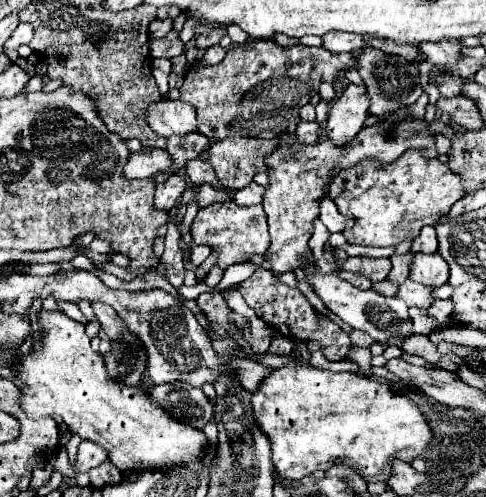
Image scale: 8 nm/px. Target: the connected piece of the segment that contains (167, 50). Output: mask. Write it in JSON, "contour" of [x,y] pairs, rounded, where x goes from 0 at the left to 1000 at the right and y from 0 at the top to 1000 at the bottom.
{"contour":[[[354,62],[333,78],[313,78],[309,82],[309,111],[313,115],[337,115],[337,119],[358,119],[362,111],[379,107],[379,87],[366,78],[366,66]]]}

